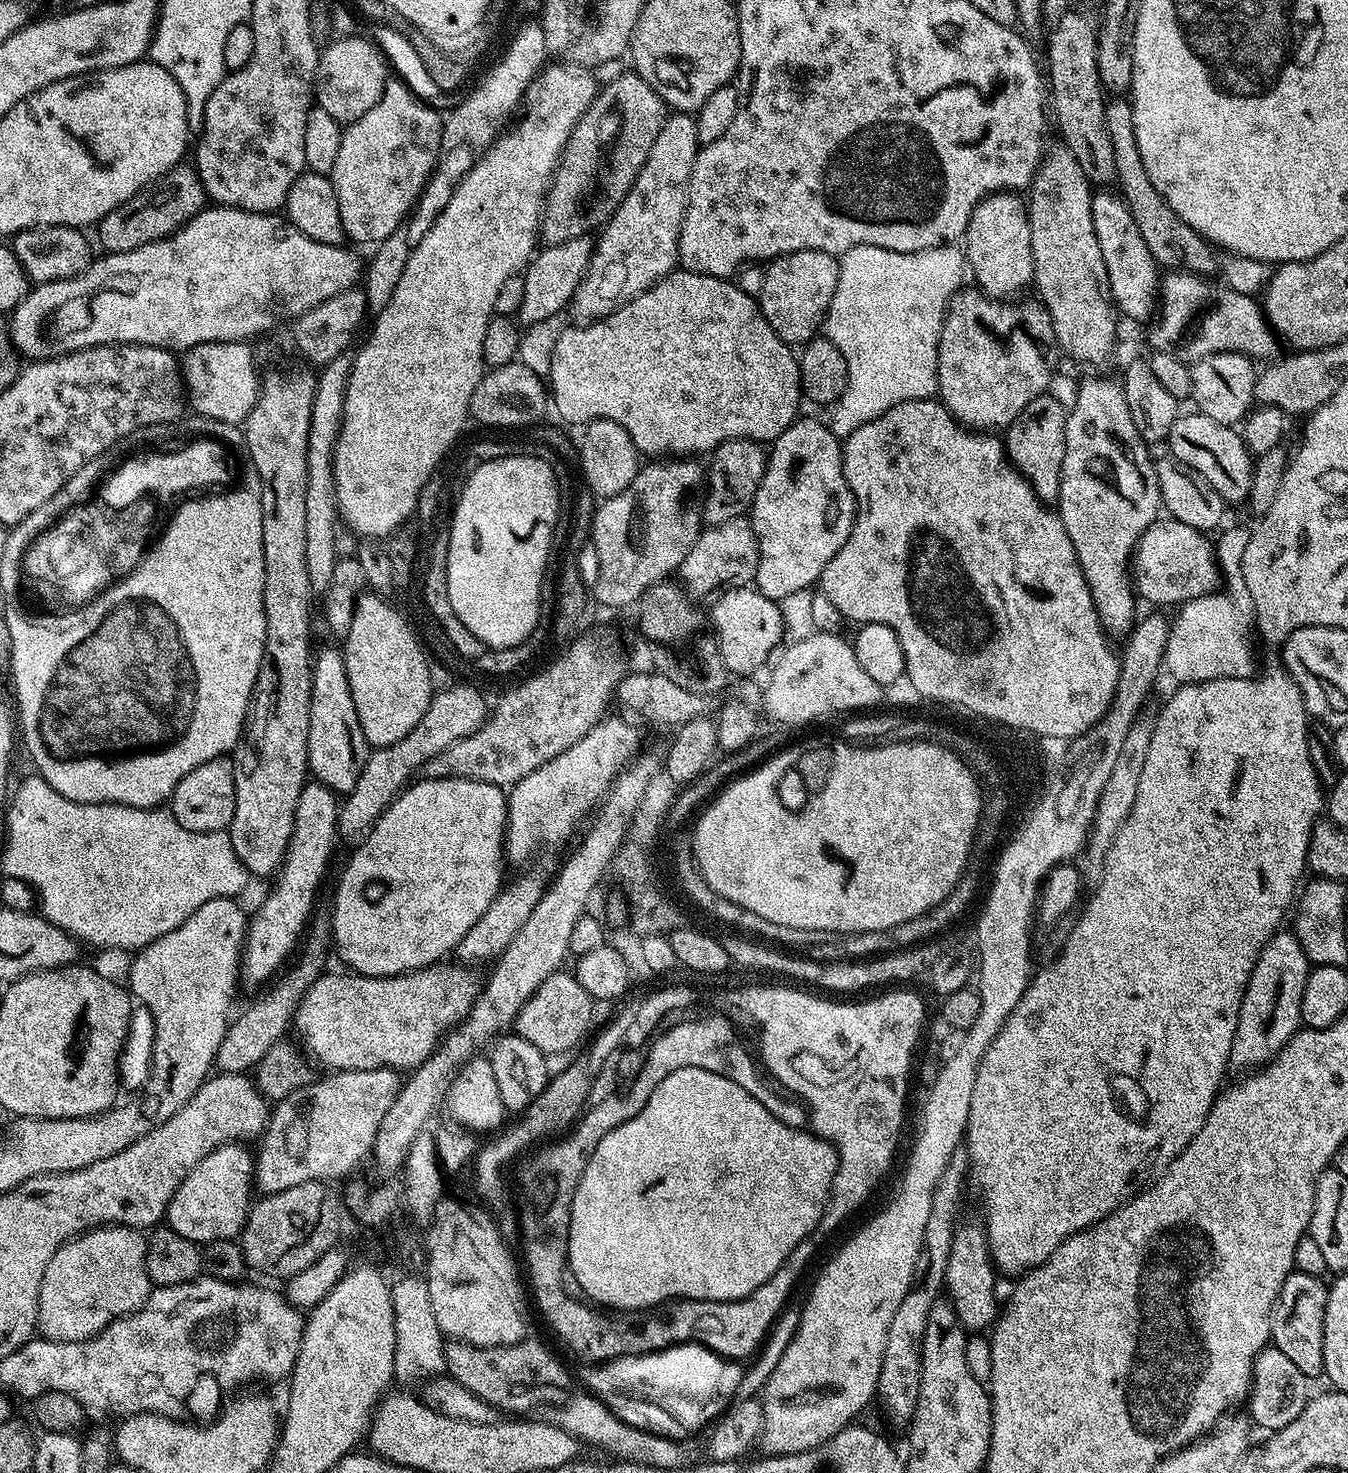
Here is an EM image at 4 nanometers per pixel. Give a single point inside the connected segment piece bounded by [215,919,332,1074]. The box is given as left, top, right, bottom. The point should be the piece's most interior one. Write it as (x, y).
(262, 1025)

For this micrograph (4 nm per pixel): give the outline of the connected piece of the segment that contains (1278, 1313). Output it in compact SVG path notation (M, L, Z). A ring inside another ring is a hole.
M1293 1271L1282 1282L1282 1290L1274 1302L1274 1310L1270 1318L1270 1334L1272 1339L1270 1344L1291 1359L1302 1370L1302 1374L1309 1378L1318 1378L1324 1376L1324 1323L1326 1322L1326 1298L1328 1297L1329 1285L1323 1284L1325 1281L1319 1276L1302 1274Z

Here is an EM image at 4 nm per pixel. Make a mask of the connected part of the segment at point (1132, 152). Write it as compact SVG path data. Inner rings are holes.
M1112 98L1105 103L1104 109L1106 134L1110 134L1110 147L1114 150L1114 184L1124 205L1130 210L1134 223L1138 225L1138 231L1142 233L1142 242L1146 242L1146 250L1150 250L1161 269L1183 270L1195 272L1196 275L1205 278L1211 277L1218 268L1217 257L1212 257L1213 247L1193 228L1186 226L1186 222L1182 222L1182 218L1178 218L1174 210L1170 210L1166 198L1158 194L1158 190L1154 190L1154 182L1150 182L1146 166L1142 166L1142 154L1138 154L1138 138L1134 138L1134 114L1131 103L1124 98Z

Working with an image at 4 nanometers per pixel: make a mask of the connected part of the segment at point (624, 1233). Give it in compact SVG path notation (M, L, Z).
M683 1068L662 1078L662 1082L654 1086L654 1094L650 1094L639 1114L622 1122L622 1126L612 1128L610 1134L598 1142L574 1190L569 1211L568 1268L575 1287L581 1293L584 1291L589 1301L609 1304L612 1310L652 1310L675 1299L714 1302L746 1299L754 1290L758 1290L758 1286L765 1284L779 1270L782 1262L790 1258L796 1247L815 1233L816 1223L824 1217L824 1208L828 1205L828 1197L832 1195L836 1167L840 1165L836 1145L789 1122L788 1125L771 1111L776 1113L759 1095L748 1092L738 1086L738 1082L710 1070Z

